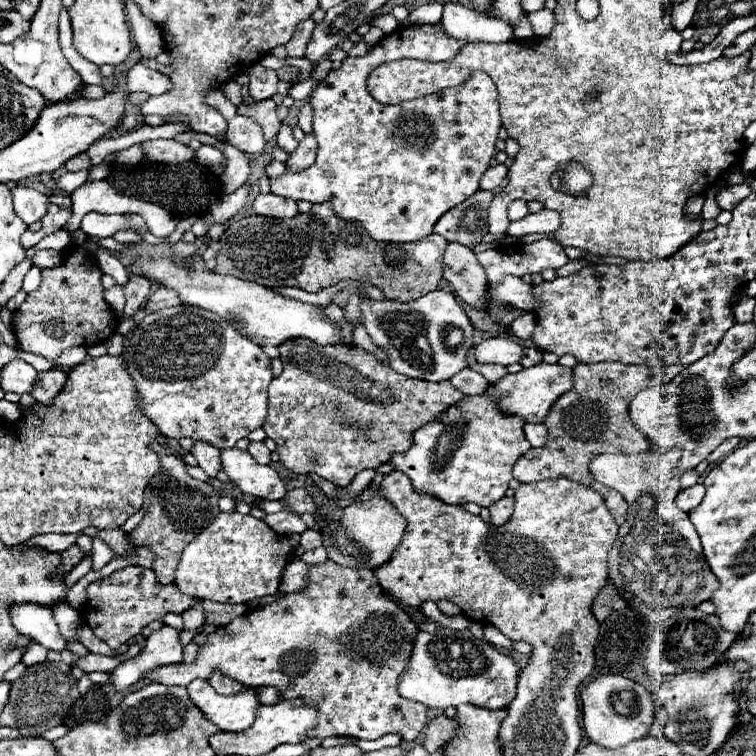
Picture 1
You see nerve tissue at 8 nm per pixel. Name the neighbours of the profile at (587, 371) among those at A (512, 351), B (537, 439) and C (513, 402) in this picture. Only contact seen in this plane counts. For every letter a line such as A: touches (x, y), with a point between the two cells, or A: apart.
A: apart
B: touches (547, 436)
C: touches (561, 396)

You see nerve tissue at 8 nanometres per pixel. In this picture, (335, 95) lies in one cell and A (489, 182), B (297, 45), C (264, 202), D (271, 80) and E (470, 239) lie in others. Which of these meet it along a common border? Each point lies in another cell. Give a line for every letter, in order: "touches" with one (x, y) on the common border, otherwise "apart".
A: touches (481, 176)
B: apart
C: touches (283, 195)
D: apart
E: touches (452, 207)

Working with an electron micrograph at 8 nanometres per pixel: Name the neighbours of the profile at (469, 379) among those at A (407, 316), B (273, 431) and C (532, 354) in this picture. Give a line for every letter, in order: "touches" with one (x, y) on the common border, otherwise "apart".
A: touches (457, 372)
B: touches (456, 387)
C: apart

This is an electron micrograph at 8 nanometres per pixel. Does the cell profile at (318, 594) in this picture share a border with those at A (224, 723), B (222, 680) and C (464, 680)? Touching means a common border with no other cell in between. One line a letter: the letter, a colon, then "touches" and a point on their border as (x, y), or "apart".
A: touches (196, 679)
B: touches (227, 675)
C: touches (404, 671)

